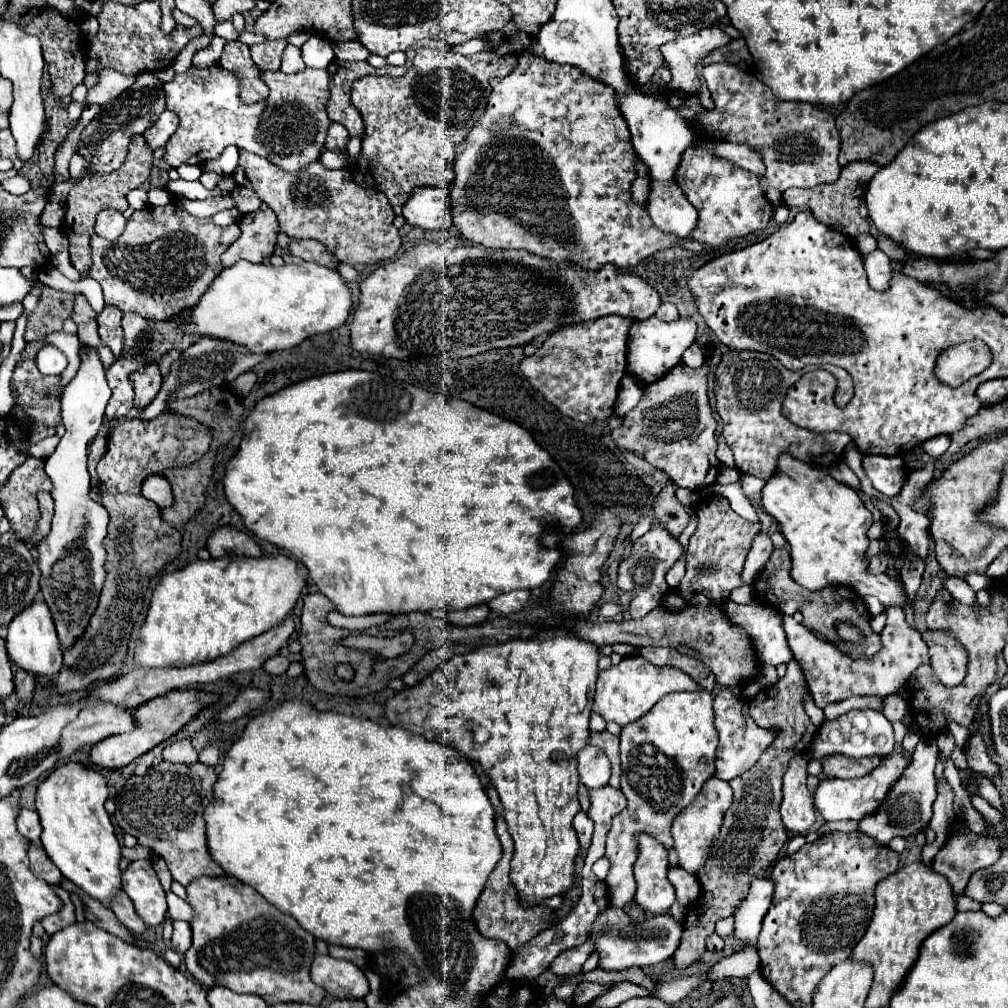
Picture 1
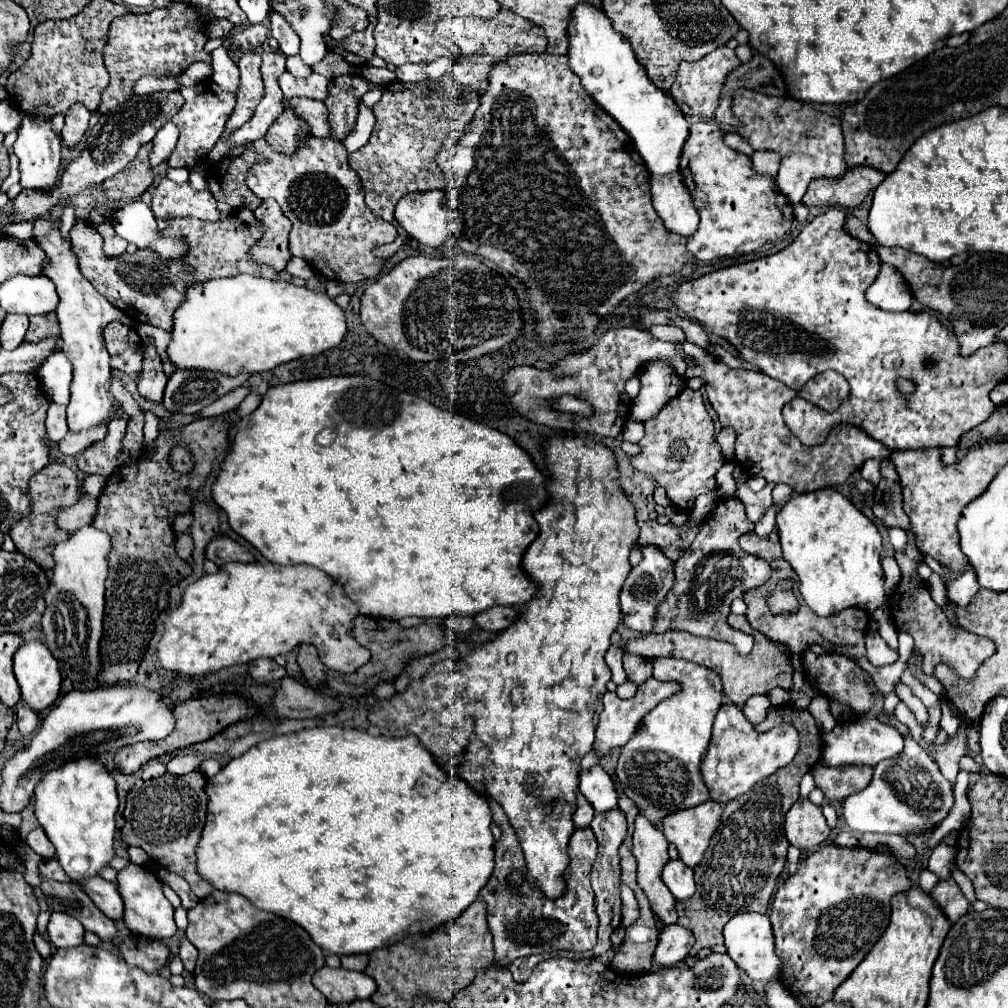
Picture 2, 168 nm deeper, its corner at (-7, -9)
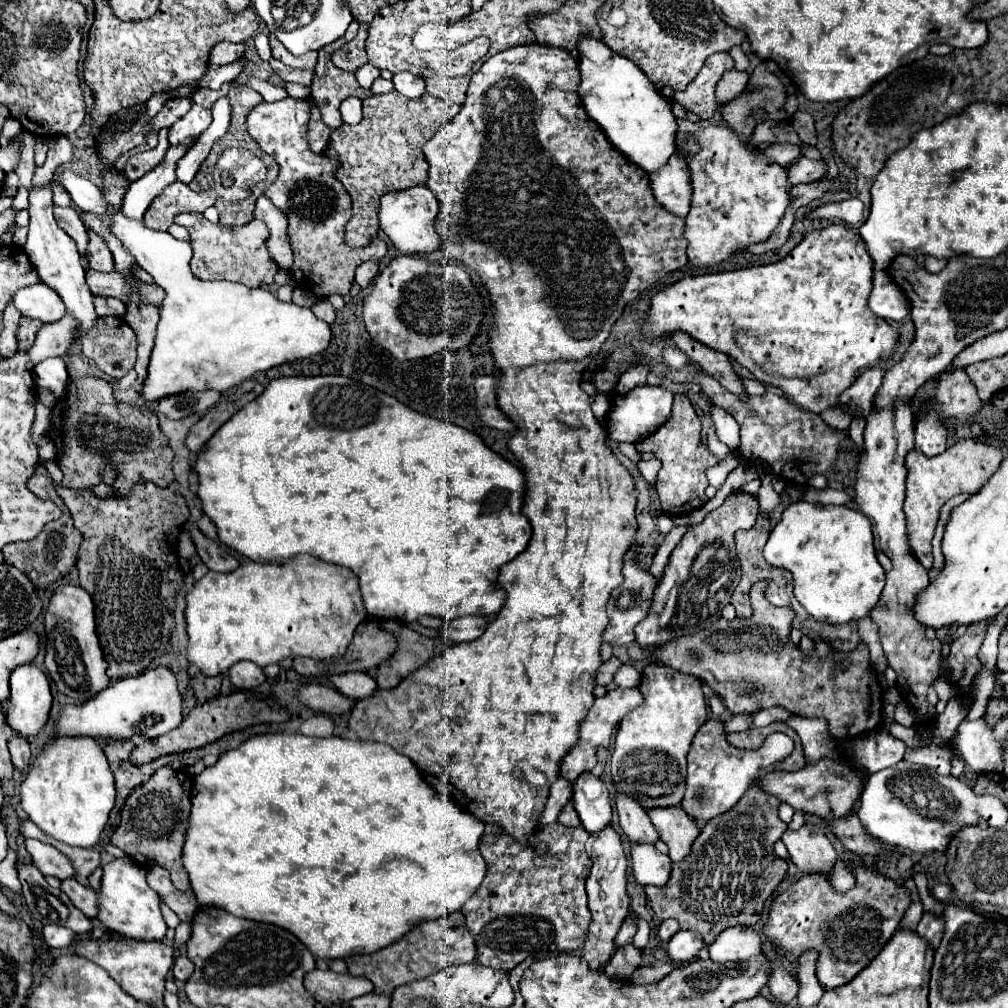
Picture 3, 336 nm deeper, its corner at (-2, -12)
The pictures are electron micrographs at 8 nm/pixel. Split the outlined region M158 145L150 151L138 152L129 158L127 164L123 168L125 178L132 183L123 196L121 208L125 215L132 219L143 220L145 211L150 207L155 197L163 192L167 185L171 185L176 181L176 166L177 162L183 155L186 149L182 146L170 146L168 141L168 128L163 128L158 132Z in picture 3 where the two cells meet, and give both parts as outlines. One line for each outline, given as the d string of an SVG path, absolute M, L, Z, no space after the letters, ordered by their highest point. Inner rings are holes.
M163 128L158 132L158 145L150 151L138 152L129 158L127 164L123 168L125 178L131 182L140 179L143 175L151 171L156 165L163 162L165 154L169 149L168 128Z
M169 146L163 162L129 185L120 208L125 215L132 219L143 220L145 211L155 197L163 192L167 185L176 181L177 162L185 155L185 152L186 149L182 146Z

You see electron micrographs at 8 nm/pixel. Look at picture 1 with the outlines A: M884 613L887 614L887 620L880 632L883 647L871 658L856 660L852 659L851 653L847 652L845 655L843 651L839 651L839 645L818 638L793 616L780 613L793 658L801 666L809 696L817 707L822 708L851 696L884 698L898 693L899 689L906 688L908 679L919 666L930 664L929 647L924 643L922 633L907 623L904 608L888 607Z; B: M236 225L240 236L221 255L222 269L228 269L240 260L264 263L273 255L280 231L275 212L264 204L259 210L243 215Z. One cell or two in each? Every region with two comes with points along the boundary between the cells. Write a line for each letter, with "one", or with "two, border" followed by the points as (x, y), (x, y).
A: one
B: one

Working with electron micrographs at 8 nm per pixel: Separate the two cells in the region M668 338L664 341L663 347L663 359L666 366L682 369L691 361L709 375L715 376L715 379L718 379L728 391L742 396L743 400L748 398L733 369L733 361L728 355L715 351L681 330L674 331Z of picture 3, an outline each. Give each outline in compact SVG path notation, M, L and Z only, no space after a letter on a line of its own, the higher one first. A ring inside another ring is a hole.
M681 330L674 331L668 338L670 342L674 342L680 351L687 355L689 361L709 375L715 376L715 379L718 379L719 383L728 391L737 396L742 396L743 400L748 398L739 382L738 375L733 369L733 361L728 355L715 351L715 349L700 343L697 339L693 339L692 335L685 334Z
M669 339L664 341L663 359L666 366L673 367L673 369L682 369L686 363L689 362L687 355L680 351Z

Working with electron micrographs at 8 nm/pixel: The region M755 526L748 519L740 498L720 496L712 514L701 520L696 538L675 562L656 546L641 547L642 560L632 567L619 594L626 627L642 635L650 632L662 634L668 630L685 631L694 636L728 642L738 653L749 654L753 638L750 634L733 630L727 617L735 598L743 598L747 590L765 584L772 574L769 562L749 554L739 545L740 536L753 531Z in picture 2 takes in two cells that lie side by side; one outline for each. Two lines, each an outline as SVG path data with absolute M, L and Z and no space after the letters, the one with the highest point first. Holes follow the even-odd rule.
M720 496L716 508L706 519L701 520L699 531L695 533L696 538L684 548L684 554L674 562L674 585L669 588L664 600L660 601L656 608L655 624L652 632L662 634L668 630L685 631L694 636L713 638L733 644L738 653L747 655L753 647L753 638L750 634L735 631L728 625L727 617L731 614L732 601L735 598L743 598L744 592L758 588L765 584L771 577L772 568L766 560L749 554L739 545L739 538L751 532L755 523L748 519L744 503L738 497Z
M656 546L641 547L642 560L632 567L628 577L622 585L619 594L619 605L624 624L630 630L646 635L653 630L656 608L674 585L674 562L672 562Z

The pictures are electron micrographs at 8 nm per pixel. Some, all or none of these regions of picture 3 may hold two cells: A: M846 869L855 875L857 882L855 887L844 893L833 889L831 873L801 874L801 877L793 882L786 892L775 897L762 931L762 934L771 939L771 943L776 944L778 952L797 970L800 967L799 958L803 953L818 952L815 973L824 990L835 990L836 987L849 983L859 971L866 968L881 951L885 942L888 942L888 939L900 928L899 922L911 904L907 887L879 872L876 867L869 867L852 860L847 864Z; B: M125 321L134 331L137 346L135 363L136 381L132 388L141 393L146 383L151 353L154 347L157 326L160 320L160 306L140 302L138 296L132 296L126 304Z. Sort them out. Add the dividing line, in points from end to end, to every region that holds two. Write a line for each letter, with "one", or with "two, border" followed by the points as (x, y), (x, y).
A: one
B: one

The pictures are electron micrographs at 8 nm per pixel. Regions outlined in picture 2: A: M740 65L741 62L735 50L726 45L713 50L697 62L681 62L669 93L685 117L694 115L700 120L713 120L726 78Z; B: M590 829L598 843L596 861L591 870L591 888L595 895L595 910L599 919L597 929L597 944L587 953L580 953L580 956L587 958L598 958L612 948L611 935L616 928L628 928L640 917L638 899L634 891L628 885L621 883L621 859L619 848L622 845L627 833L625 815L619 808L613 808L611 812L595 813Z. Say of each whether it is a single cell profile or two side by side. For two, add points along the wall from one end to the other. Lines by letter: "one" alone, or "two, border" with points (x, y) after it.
A: one
B: two, border (621, 883), (619, 888), (619, 898), (622, 902), (620, 909), (621, 925)

